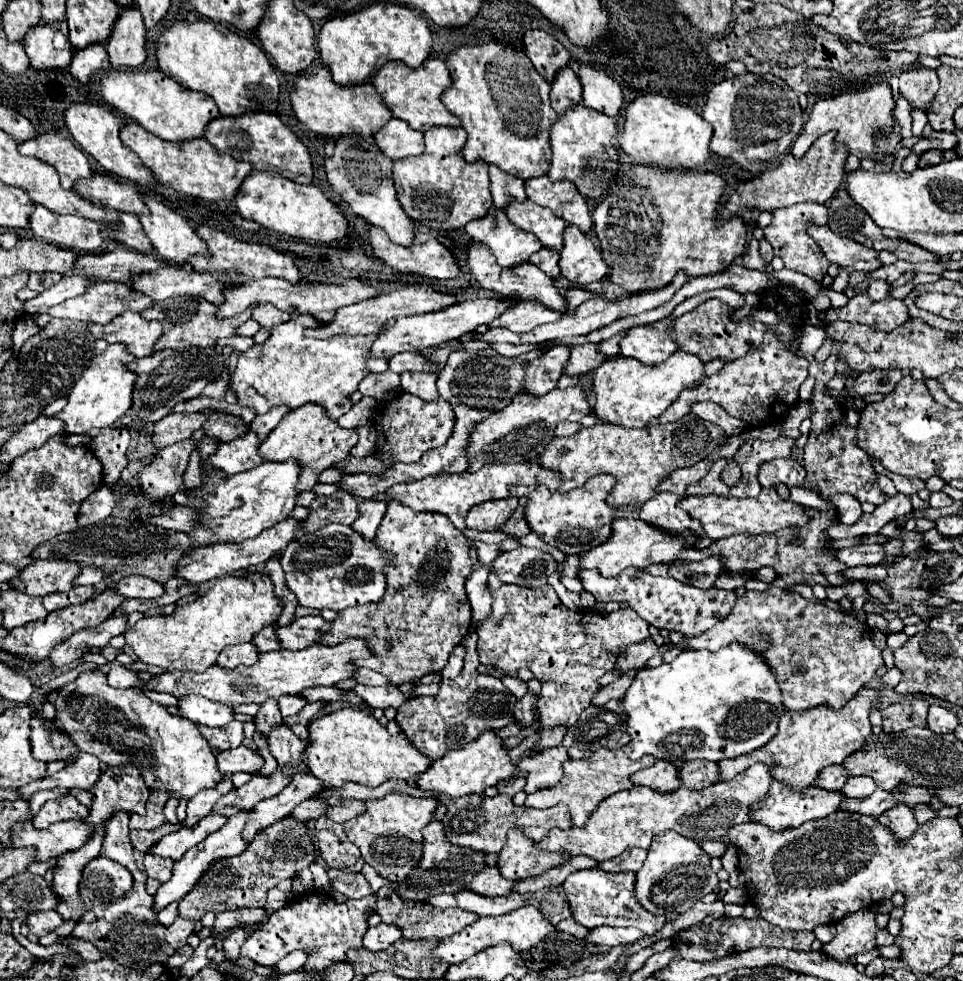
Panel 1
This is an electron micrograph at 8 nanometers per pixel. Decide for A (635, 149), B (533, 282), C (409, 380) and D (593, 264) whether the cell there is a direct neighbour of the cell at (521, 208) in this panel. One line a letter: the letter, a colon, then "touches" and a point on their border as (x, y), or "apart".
A: apart
B: apart
C: apart
D: touches (562, 238)

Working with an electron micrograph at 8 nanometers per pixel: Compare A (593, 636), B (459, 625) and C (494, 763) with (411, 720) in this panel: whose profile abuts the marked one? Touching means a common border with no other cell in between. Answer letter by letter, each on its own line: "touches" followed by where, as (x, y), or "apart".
A: touches (476, 645)
B: touches (466, 634)
C: touches (466, 744)

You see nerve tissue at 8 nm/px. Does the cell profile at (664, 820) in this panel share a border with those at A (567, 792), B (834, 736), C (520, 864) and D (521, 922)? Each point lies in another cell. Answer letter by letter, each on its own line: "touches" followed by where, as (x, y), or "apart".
A: touches (601, 802)
B: touches (751, 765)
C: touches (553, 850)
D: apart

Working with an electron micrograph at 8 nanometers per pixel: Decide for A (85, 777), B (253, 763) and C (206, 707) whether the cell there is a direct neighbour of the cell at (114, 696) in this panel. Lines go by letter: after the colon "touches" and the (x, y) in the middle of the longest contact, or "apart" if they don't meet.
A: touches (94, 755)
B: touches (216, 764)
C: touches (188, 719)

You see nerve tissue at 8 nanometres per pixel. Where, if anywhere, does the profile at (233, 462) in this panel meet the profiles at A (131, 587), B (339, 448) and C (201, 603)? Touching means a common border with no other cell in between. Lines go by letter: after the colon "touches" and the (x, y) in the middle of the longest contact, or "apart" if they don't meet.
A: apart
B: touches (261, 453)
C: apart

